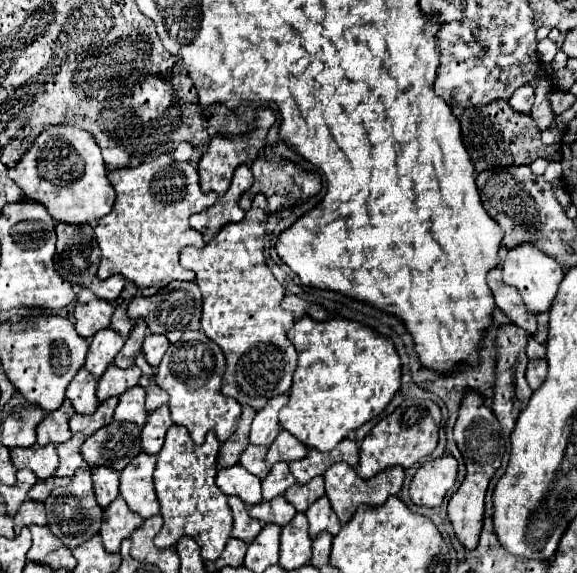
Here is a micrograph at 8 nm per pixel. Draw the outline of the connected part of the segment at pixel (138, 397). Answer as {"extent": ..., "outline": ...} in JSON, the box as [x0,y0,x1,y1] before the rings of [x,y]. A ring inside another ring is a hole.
{"extent":[114,385,148,425],"outline":[[[140,385],[130,387],[126,393],[120,395],[120,403],[114,413],[114,421],[126,421],[134,425],[144,425],[148,411],[144,409],[144,389]]]}

